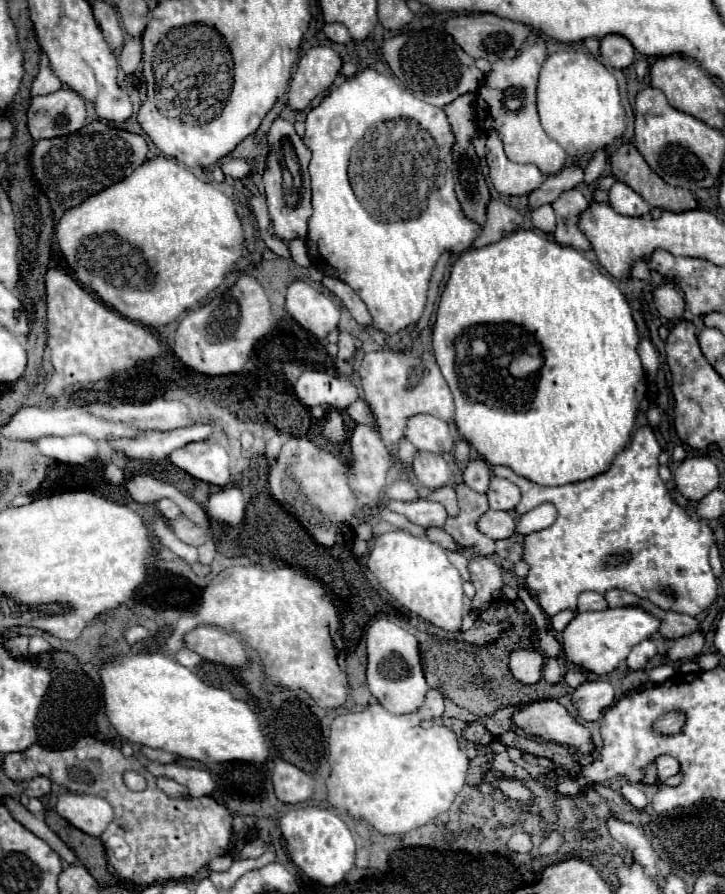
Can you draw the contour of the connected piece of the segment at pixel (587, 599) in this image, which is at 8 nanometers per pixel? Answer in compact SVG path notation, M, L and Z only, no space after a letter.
M585 591L579 595L579 601L577 601L577 611L601 611L605 609L607 603L605 603L605 597L601 593L595 593L595 591Z

